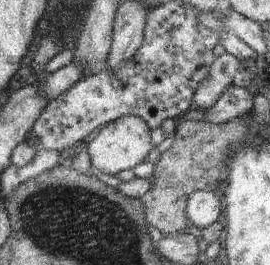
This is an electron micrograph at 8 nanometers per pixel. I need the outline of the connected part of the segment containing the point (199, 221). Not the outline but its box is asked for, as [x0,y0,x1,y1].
[185,191,224,229]

